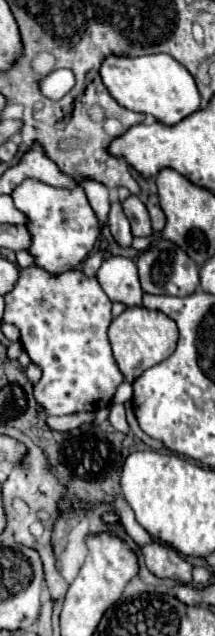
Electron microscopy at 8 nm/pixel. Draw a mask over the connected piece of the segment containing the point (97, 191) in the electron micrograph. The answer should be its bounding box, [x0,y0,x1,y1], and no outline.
[80,181,110,225]

